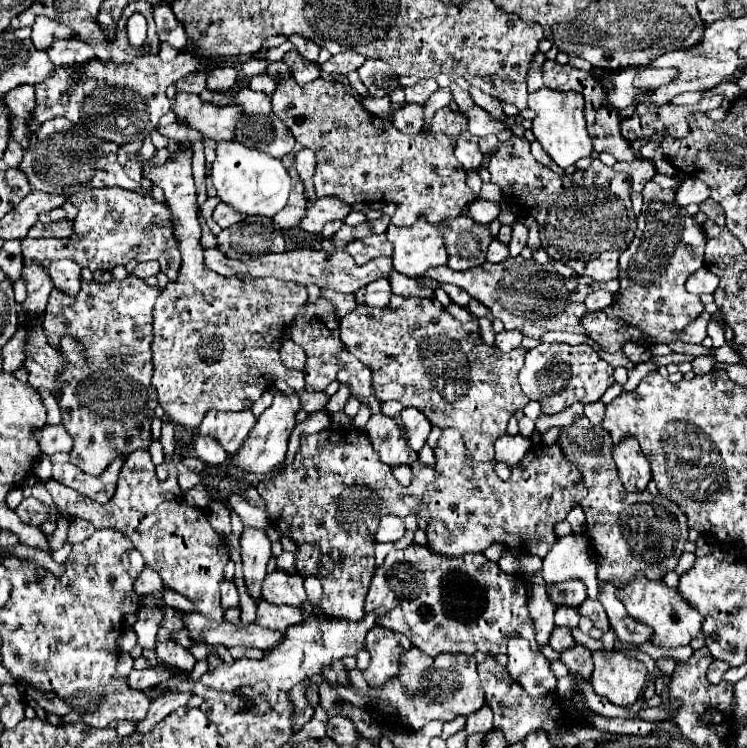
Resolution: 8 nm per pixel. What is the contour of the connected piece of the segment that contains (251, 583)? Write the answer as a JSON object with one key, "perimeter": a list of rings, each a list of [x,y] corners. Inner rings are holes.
{"perimeter":[[[245,529],[241,535],[241,557],[243,557],[243,579],[247,595],[257,601],[261,597],[261,583],[265,579],[265,567],[271,557],[271,541],[265,529]]]}

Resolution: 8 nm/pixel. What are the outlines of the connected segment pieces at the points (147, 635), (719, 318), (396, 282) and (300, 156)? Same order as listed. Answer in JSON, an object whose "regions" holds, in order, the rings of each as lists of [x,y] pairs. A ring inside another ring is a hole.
{"regions":[[[[151,601],[139,609],[137,613],[137,623],[133,625],[133,631],[137,635],[137,643],[143,647],[143,649],[153,649],[153,645],[157,643],[157,629],[159,629],[159,623],[163,619],[163,613],[153,609],[151,607]]],[[[717,309],[713,315],[711,315],[711,319],[709,319],[709,327],[707,327],[707,333],[709,333],[709,337],[713,339],[713,347],[721,347],[721,345],[725,345],[725,337],[723,337],[723,327],[725,325],[725,319],[723,319],[723,313],[721,313],[721,309]]],[[[397,271],[391,273],[391,279],[389,281],[393,285],[393,293],[395,295],[403,295],[403,297],[429,297],[429,299],[435,297],[435,289],[425,287],[417,279],[405,277],[405,275],[397,273]]],[[[303,147],[297,155],[295,155],[295,159],[297,159],[297,171],[299,171],[299,177],[305,181],[305,179],[309,179],[309,177],[313,177],[313,173],[315,173],[315,153],[311,151],[311,149],[307,149],[307,147]]]]}

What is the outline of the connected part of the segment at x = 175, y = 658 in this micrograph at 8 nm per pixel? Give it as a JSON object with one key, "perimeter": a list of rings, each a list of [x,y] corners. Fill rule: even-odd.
{"perimeter":[[[163,641],[163,643],[157,643],[155,653],[157,653],[157,657],[161,659],[163,665],[173,667],[173,669],[191,671],[193,665],[195,665],[195,657],[193,657],[185,647],[181,647],[181,645],[175,643],[175,641]]]}

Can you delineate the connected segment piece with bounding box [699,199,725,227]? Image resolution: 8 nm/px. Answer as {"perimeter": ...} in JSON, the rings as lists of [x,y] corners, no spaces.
{"perimeter":[[[705,199],[705,203],[701,203],[699,205],[701,207],[701,211],[711,219],[711,221],[715,221],[717,225],[725,225],[725,213],[723,213],[723,209],[721,209],[721,205],[717,205],[715,201],[711,201],[711,199]]]}

